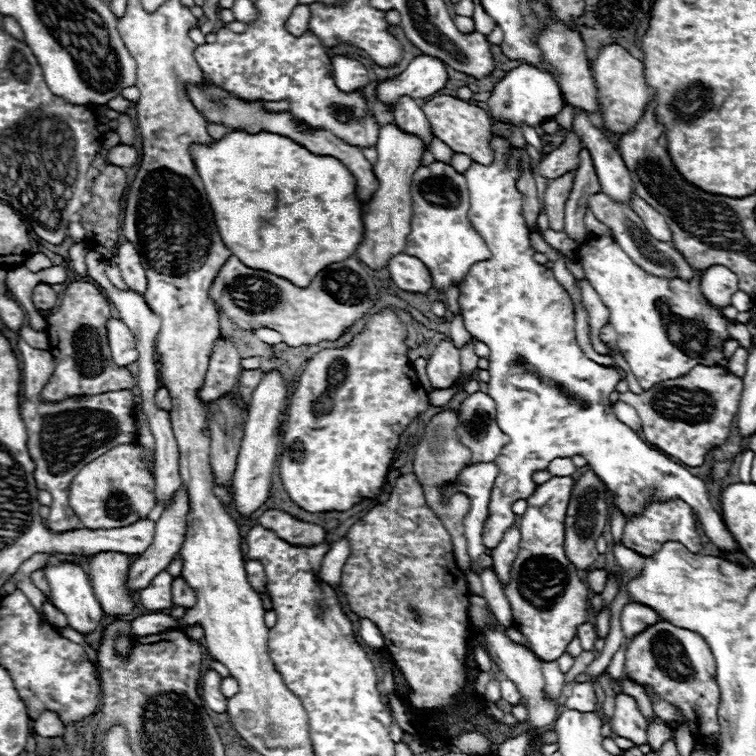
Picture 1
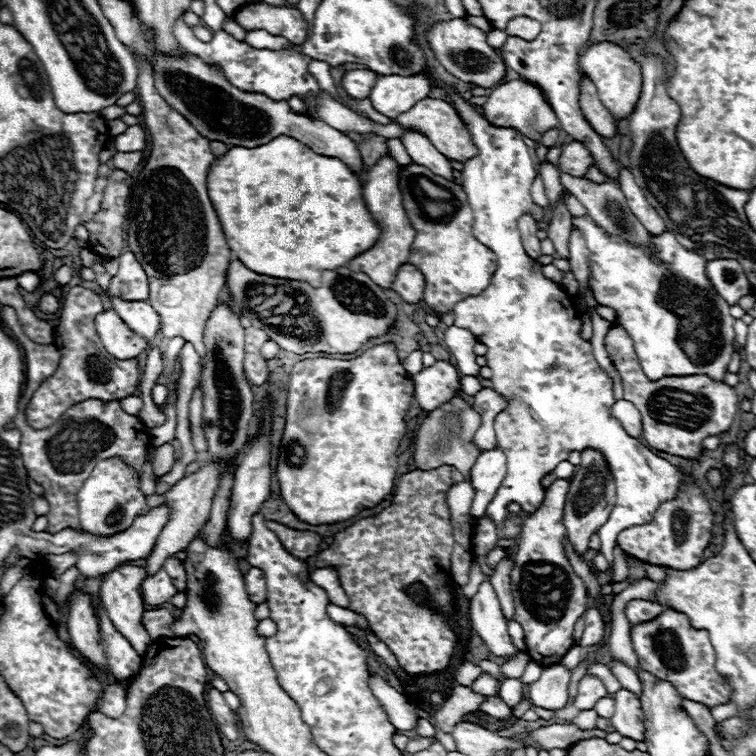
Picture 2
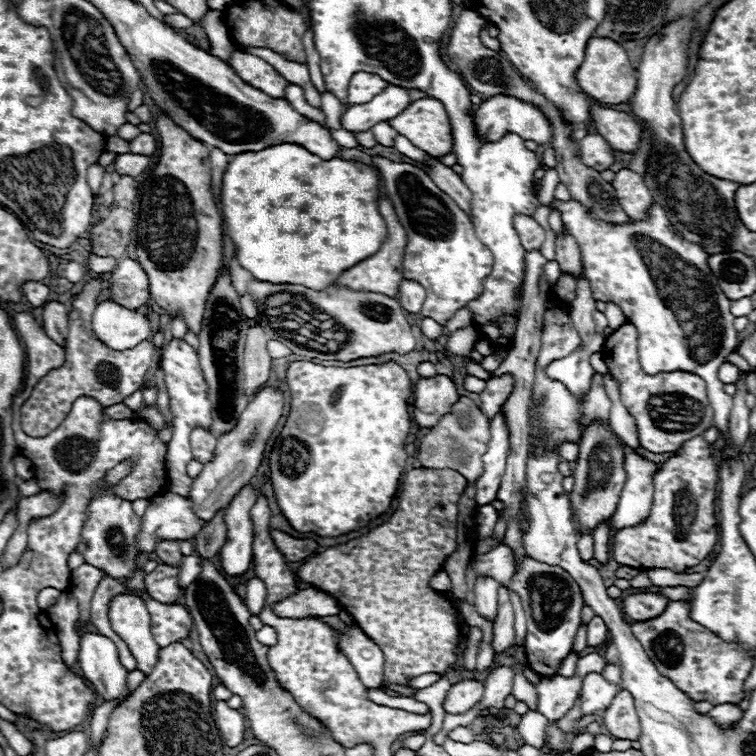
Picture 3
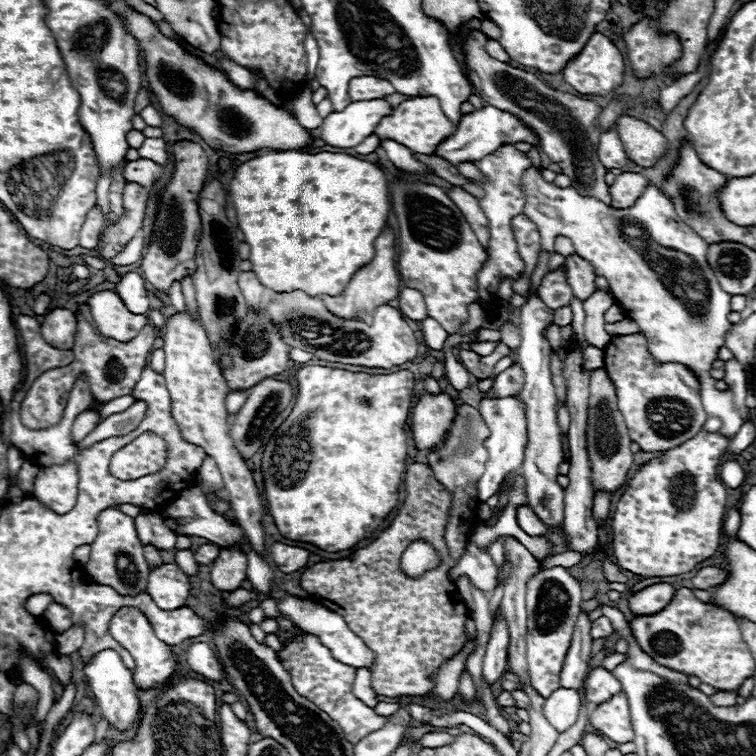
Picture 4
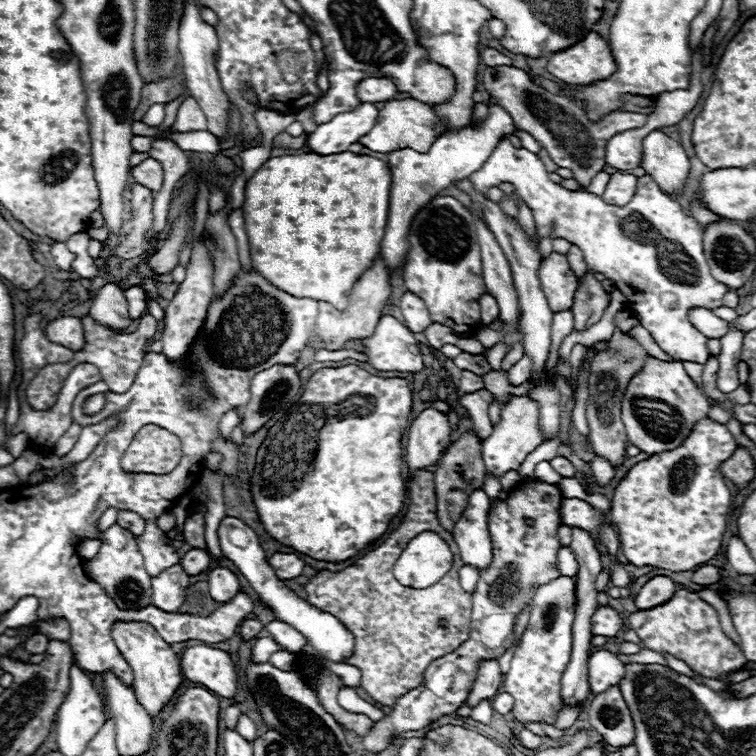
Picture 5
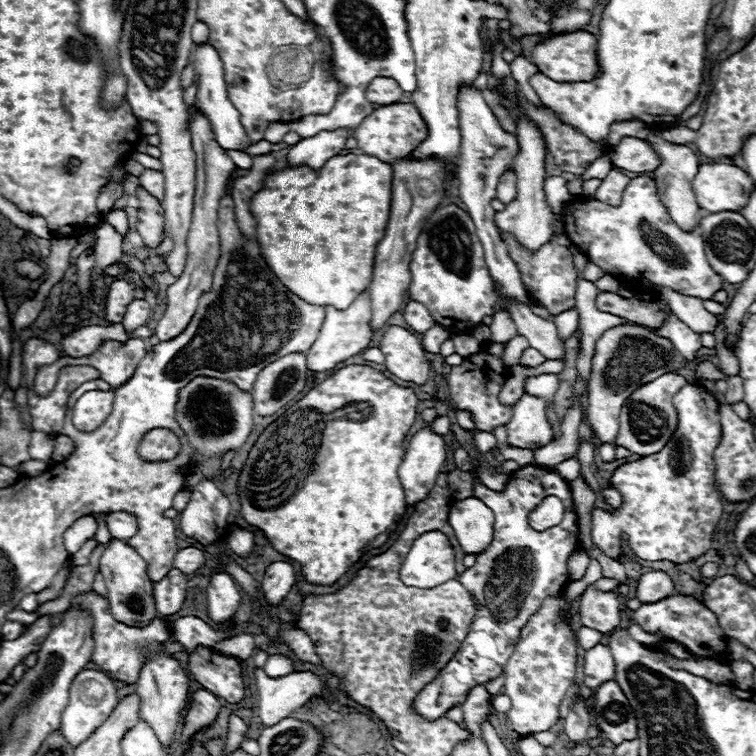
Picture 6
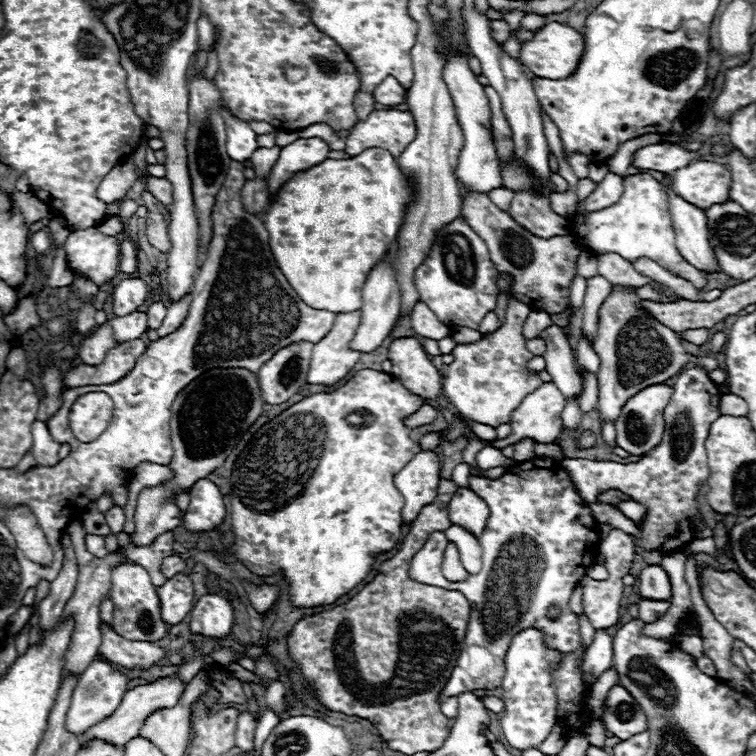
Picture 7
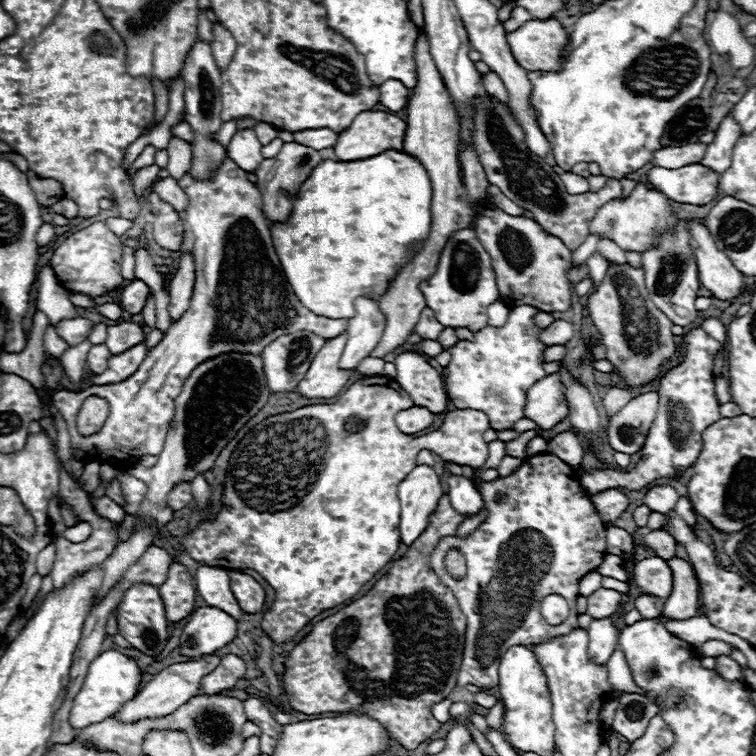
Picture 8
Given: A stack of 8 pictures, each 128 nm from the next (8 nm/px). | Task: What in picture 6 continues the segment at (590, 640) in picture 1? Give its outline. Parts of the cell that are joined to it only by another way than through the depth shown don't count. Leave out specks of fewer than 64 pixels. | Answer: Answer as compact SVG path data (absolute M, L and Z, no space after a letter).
M588 586L582 594L580 602L580 618L582 624L598 630L602 634L610 634L620 624L620 602L614 592L598 592Z

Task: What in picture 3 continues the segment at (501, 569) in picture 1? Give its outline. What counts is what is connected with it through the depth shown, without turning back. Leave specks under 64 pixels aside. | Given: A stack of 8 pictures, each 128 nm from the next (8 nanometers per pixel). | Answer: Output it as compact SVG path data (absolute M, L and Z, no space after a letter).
M500 584L498 588L498 618L494 622L494 642L496 652L504 652L514 646L514 610L510 604L510 590Z

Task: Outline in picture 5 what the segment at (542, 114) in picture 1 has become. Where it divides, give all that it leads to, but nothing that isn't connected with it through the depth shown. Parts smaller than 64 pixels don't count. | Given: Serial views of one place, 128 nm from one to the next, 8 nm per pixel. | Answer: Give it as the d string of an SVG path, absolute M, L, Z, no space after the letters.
M492 104L488 106L488 116L480 124L468 124L460 130L442 134L428 152L420 154L410 148L392 150L388 152L388 168L392 172L392 188L390 188L390 210L388 210L388 224L386 234L380 246L380 254L384 256L384 262L390 270L394 270L398 264L404 264L404 256L408 252L408 224L412 216L432 200L432 196L438 196L440 190L448 188L456 180L462 180L476 172L492 154L492 150L498 146L498 142L504 136L512 136L516 132L514 120L504 108Z

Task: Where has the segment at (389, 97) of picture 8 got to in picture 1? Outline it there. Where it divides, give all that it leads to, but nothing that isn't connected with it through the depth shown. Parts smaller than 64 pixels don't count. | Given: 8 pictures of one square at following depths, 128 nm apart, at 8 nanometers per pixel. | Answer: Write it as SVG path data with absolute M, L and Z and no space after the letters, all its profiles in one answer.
M338 54L338 56L332 58L332 66L334 66L336 86L340 90L344 90L344 92L360 90L370 82L368 80L368 70L360 60L354 60L354 58Z

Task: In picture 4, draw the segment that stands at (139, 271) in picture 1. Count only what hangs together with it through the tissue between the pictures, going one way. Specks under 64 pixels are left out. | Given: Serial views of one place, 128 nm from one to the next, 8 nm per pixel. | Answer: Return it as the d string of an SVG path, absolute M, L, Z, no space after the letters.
M126 272L120 282L116 284L114 292L124 300L126 308L130 312L148 312L148 298L146 298L146 288L144 288L144 278L136 272Z

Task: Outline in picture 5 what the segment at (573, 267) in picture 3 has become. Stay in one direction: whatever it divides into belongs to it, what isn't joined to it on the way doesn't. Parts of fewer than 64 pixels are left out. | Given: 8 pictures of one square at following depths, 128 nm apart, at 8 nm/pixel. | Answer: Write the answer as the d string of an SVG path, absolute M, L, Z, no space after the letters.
M588 270L578 282L574 304L570 308L574 314L574 328L586 330L588 326L596 324L602 318L602 312L608 308L608 304L610 304L608 292Z

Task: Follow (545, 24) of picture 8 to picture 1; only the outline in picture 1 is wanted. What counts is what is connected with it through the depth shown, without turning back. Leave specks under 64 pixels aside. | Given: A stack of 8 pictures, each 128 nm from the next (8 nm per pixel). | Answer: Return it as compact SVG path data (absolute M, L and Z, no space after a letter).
M618 44L604 46L594 60L594 80L598 88L598 102L602 110L602 122L604 128L612 134L624 136L626 132L632 132L634 126L640 122L646 104L650 102L650 90L644 80L644 66L640 60L630 56L628 50L624 50Z

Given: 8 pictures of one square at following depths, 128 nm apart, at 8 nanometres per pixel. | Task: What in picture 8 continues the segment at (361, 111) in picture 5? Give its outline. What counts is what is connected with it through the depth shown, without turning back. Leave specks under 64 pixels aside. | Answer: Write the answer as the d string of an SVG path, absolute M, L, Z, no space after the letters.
M290 142L290 144L284 144L282 150L278 152L278 156L274 158L268 158L268 160L262 160L262 164L258 166L258 170L254 172L258 176L258 182L256 182L256 188L260 190L262 194L262 204L264 204L264 214L268 218L268 222L284 222L290 212L292 212L292 202L286 200L284 194L280 192L290 192L290 194L296 194L296 190L300 188L300 184L310 176L312 168L320 162L320 154L314 150L314 148L308 148L304 144L296 144L296 142Z

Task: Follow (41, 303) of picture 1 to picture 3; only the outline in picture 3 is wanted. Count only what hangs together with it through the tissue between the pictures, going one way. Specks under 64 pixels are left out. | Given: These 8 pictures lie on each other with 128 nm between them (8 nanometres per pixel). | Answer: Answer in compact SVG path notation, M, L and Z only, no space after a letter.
M50 300L42 306L42 326L46 334L56 340L56 344L64 346L66 332L68 332L68 310L64 304Z

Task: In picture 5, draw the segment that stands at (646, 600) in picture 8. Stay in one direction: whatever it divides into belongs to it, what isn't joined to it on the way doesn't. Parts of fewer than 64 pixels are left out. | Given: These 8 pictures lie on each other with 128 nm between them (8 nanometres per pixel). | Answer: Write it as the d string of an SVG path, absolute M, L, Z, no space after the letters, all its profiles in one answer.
M676 590L676 594L666 602L650 610L638 610L628 616L628 626L638 634L640 644L658 654L670 654L686 662L694 672L704 678L726 680L730 672L738 672L746 666L746 656L736 642L732 642L720 624L716 608L700 600L696 592Z

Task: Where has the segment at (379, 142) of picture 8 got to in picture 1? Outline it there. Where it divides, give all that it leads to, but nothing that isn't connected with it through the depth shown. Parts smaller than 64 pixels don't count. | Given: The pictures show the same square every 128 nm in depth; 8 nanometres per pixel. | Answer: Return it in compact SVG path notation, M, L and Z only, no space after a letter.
M442 94L442 96L434 96L428 102L422 104L424 114L430 122L430 128L434 132L434 136L438 140L442 140L444 144L448 144L454 152L462 152L468 154L474 162L480 164L492 164L494 160L494 150L490 146L492 140L492 118L488 116L486 110L482 110L476 104L468 104L460 98Z

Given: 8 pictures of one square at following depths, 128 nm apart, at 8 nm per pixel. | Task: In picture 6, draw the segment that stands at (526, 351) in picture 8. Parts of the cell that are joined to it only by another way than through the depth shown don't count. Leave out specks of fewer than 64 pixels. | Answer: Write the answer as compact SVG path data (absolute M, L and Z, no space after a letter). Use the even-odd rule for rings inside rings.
M464 86L458 96L458 110L460 110L460 128L462 128L462 144L460 144L460 160L458 160L458 192L462 202L466 204L466 212L472 216L476 224L476 234L486 252L486 264L490 276L500 284L500 292L508 298L518 302L528 302L528 294L520 280L520 272L512 258L508 256L506 244L502 244L498 230L494 226L494 210L490 206L492 198L496 198L496 184L498 178L506 172L514 172L514 158L520 152L516 136L504 132L498 118L492 114L488 104L482 98L482 92L474 86ZM486 344L474 356L466 356L464 364L454 366L452 374L448 376L452 400L456 402L458 408L470 410L472 416L474 416L476 428L484 430L484 432L490 432L494 426L508 424L508 420L512 418L512 408L502 406L498 402L498 392L502 390L502 386L508 378L508 370L502 364L502 352L504 352L502 344L490 344L490 346Z

